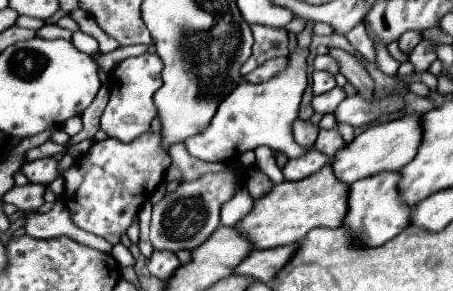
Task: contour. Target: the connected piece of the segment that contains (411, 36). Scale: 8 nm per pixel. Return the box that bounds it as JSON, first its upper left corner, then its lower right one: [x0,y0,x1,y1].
[399,31,423,51]

